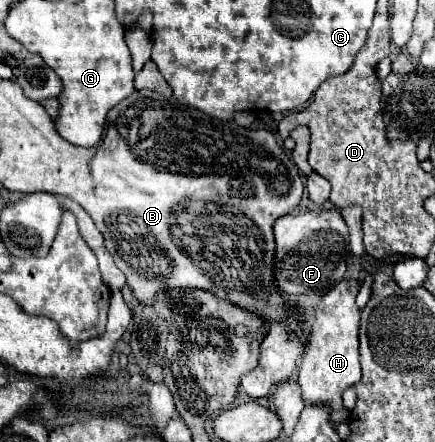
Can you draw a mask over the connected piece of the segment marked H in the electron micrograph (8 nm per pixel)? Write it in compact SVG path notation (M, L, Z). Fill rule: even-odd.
M343 279L329 293L325 293L325 297L315 309L315 321L311 325L309 345L299 365L299 385L303 391L305 403L329 405L333 409L331 413L333 425L349 417L349 411L341 403L341 395L345 389L353 387L361 379L359 345L357 345L361 309L355 303L359 289L361 289L359 279Z

